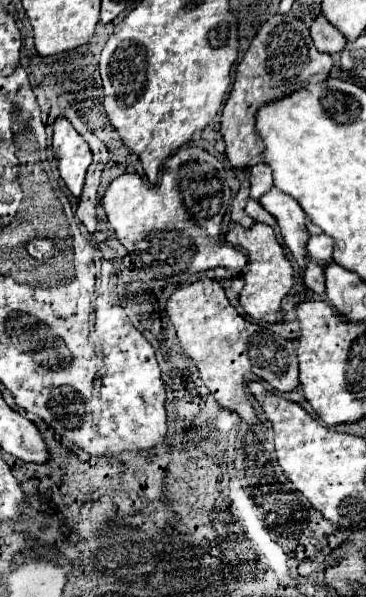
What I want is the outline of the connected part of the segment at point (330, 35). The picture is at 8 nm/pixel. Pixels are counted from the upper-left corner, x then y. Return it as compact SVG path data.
M318 16L310 26L312 40L320 52L326 54L340 54L346 46L346 38L338 28L334 28L324 16Z

